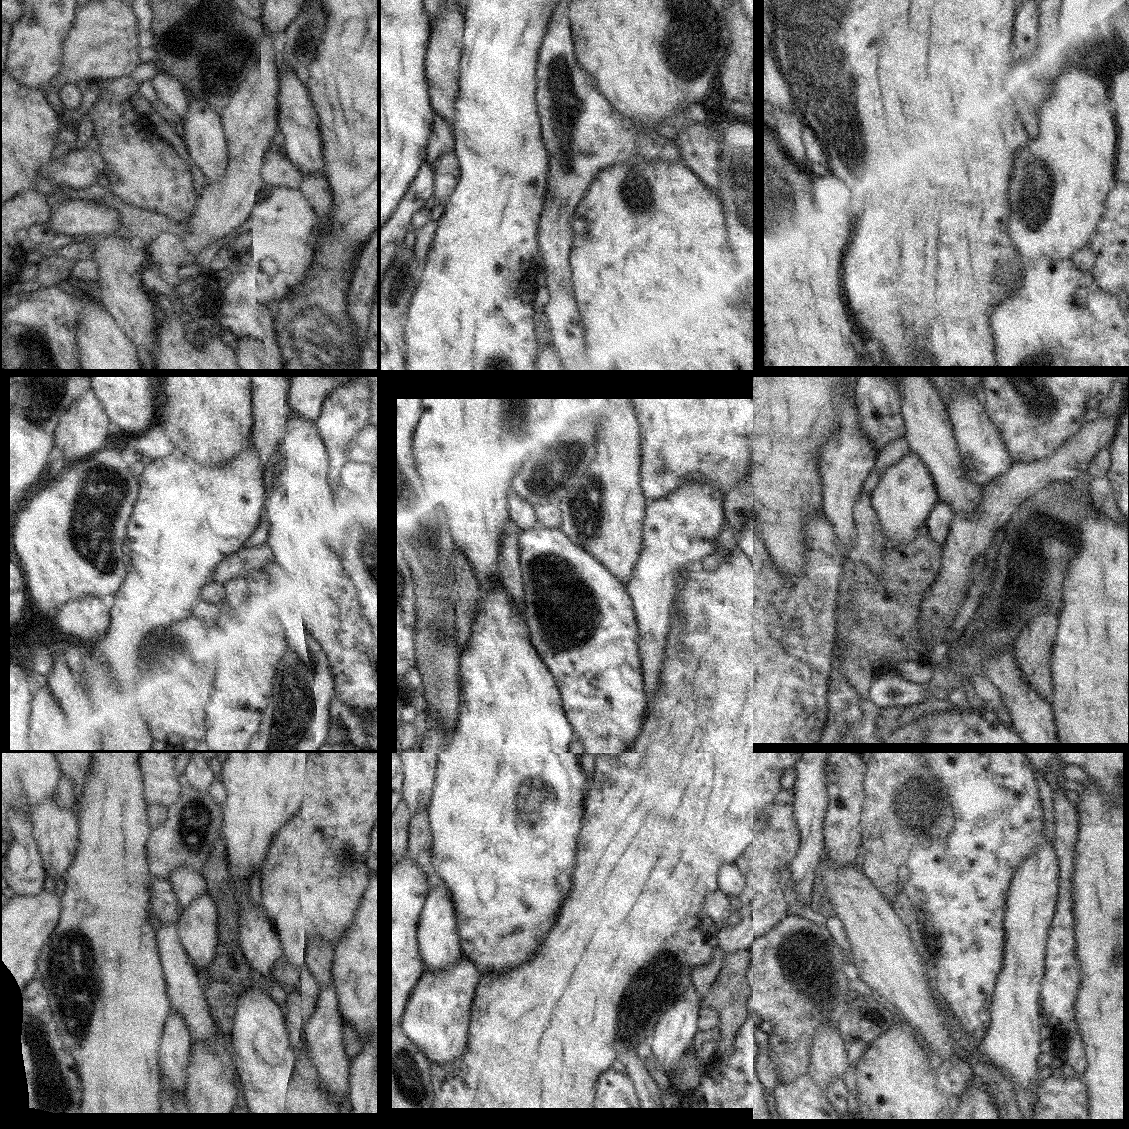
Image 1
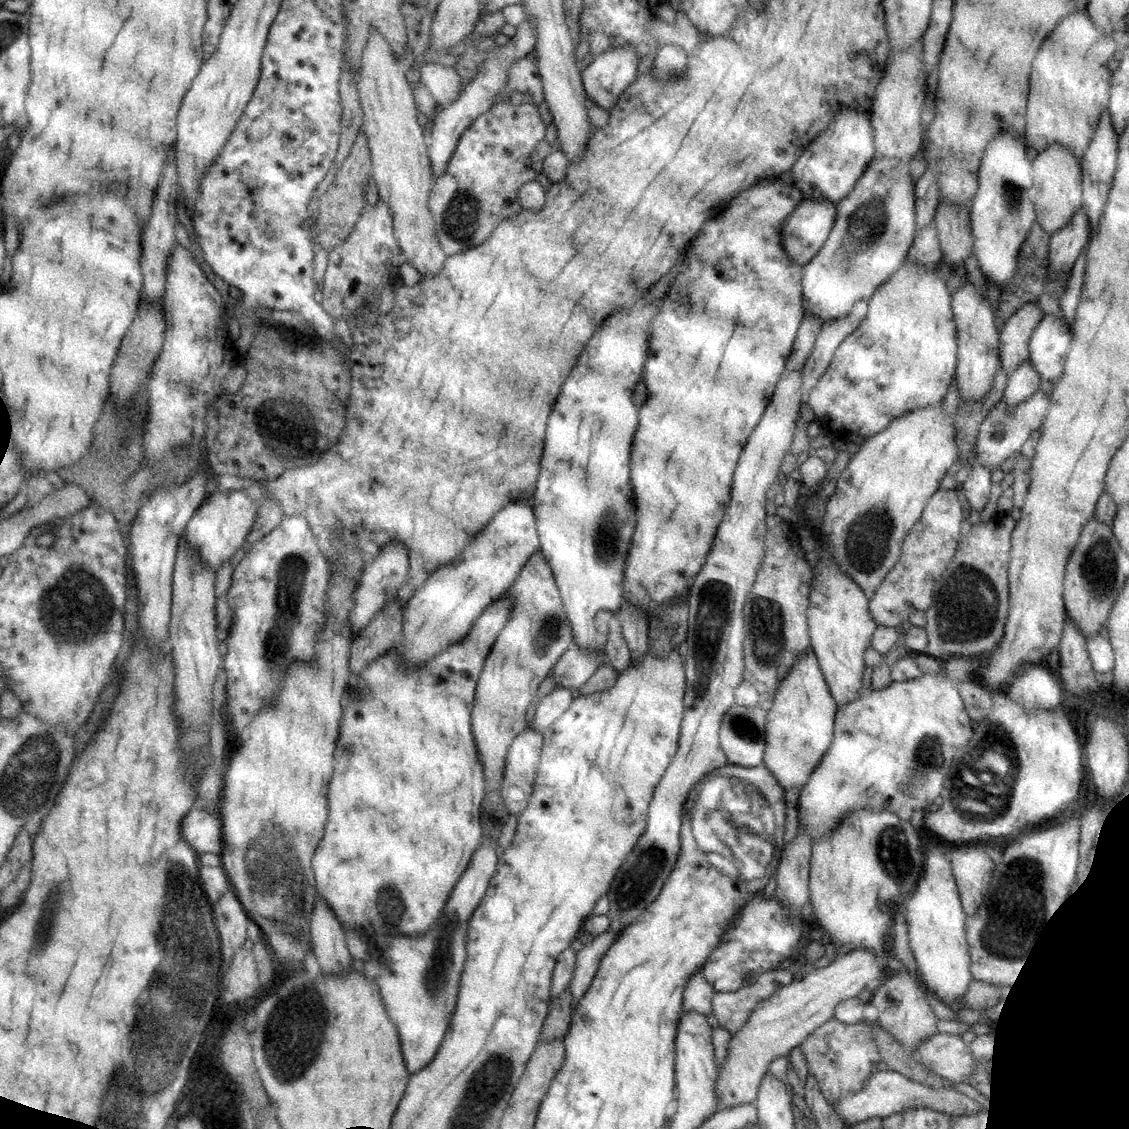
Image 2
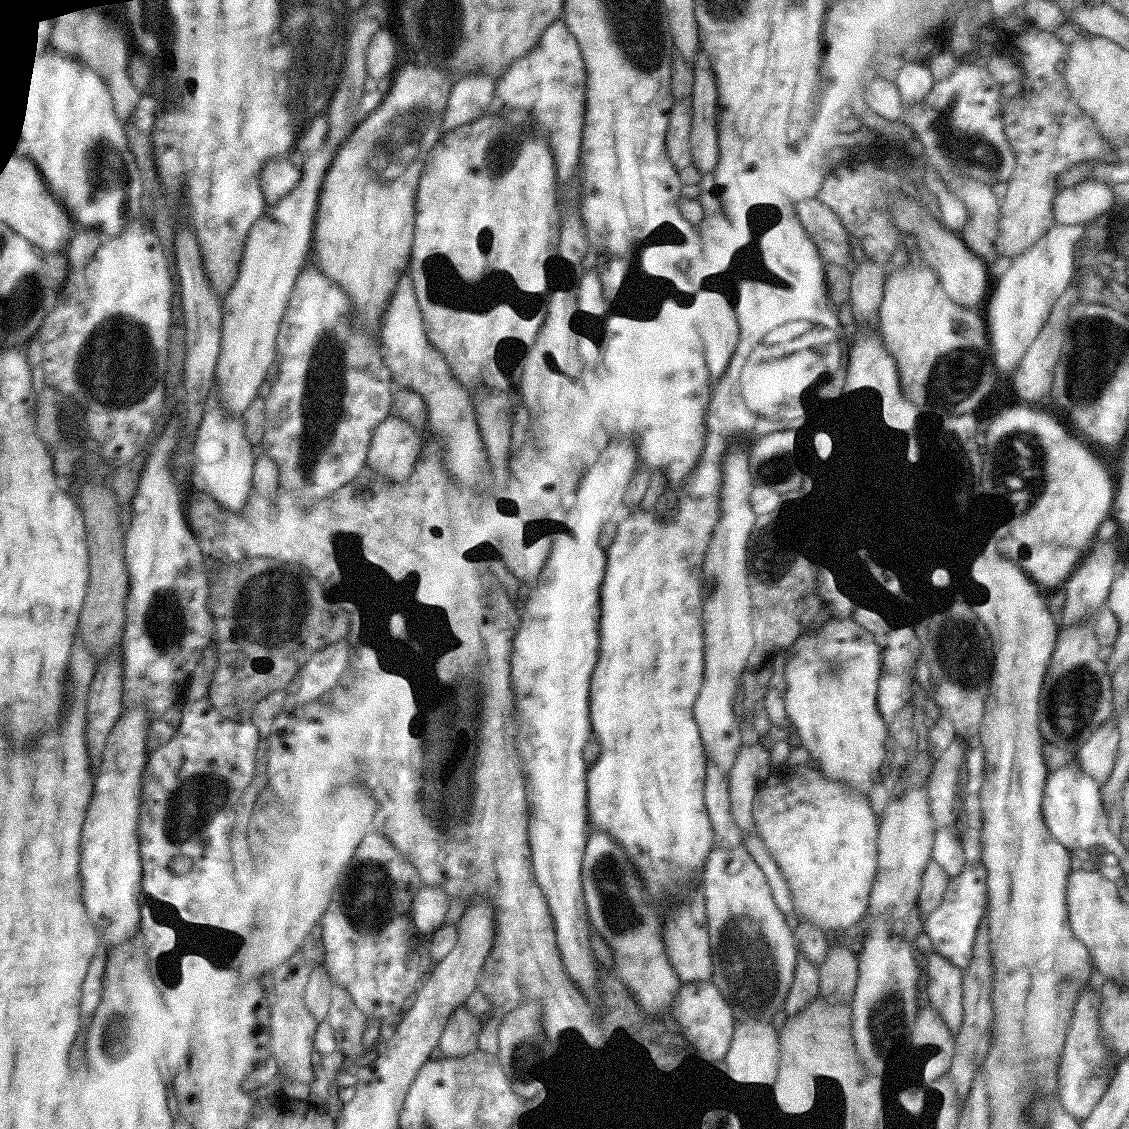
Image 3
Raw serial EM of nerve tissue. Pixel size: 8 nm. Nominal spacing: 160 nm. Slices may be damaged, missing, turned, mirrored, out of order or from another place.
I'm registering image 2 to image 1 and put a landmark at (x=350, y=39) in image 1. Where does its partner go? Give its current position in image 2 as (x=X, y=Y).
(x=622, y=1107)

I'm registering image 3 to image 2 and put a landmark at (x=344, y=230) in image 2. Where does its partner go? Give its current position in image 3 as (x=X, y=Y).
(x=267, y=816)

